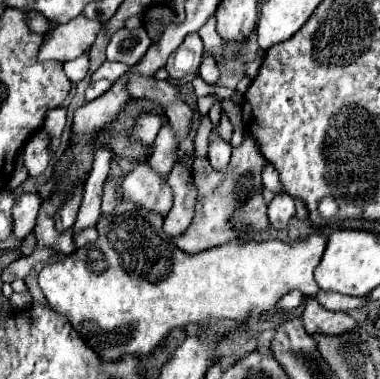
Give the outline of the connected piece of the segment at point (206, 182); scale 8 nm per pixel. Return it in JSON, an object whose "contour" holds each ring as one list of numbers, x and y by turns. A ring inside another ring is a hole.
{"contour":[[246,133,246,139,240,147,232,151,230,165,224,171,216,171,208,165,208,159,204,155,194,159,194,185,198,189,198,203,196,203,196,213,194,221,188,227,184,235,188,235,188,253,200,253,208,247,218,247,224,245,236,237,242,235,242,231,232,229,230,217,234,211,238,211,254,193,262,189,262,179,260,173,264,169,264,157,260,155,260,149,256,141]]}

